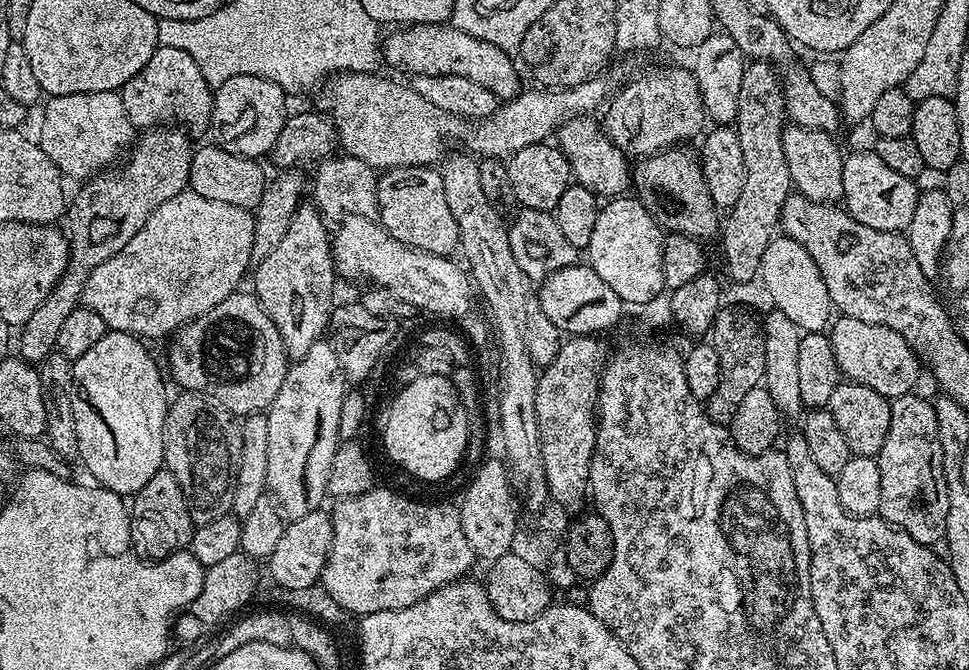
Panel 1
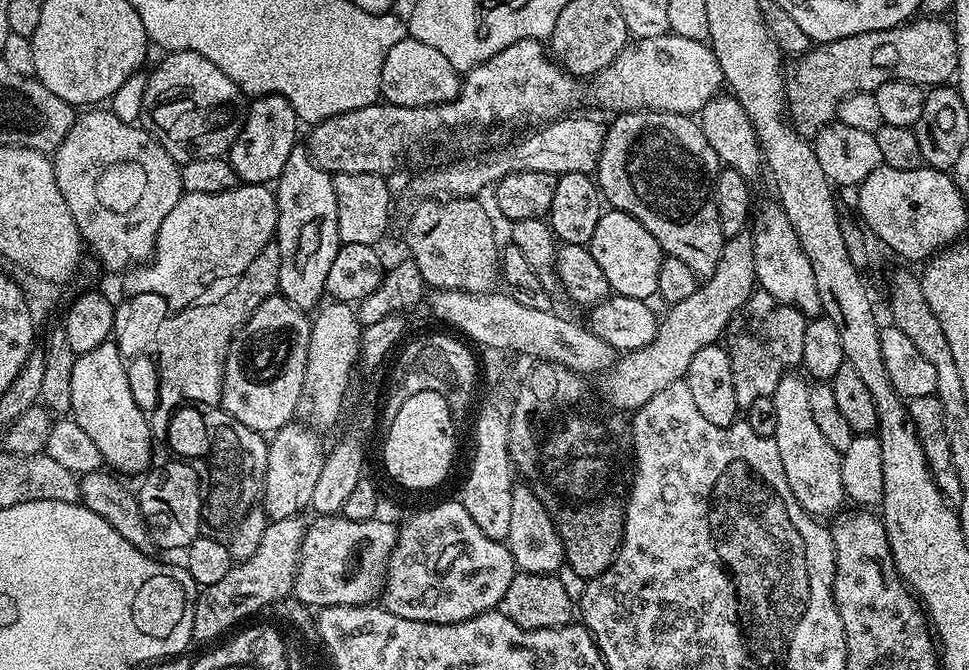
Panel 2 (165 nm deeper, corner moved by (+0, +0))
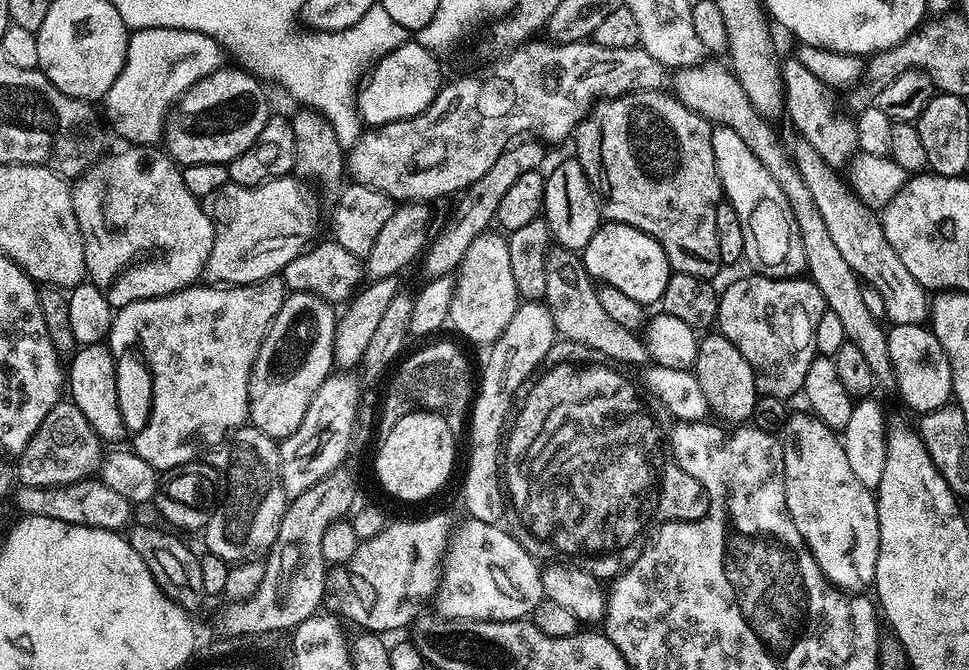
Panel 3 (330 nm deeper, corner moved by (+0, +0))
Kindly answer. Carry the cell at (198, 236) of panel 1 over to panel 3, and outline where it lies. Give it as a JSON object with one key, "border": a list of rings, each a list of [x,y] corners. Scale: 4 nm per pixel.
{"border":[[[291,175],[280,176],[253,188],[243,188],[234,183],[226,183],[203,201],[202,207],[212,220],[216,230],[208,260],[204,263],[202,276],[209,285],[231,286],[234,284],[253,284],[268,276],[277,275],[300,252],[309,247],[312,236],[312,208],[304,197],[301,181]]]}

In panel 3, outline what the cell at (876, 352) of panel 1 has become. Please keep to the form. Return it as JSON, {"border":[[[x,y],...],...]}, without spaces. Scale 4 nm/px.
{"border":[[[924,324],[896,325],[887,329],[890,346],[890,362],[896,375],[895,391],[900,392],[904,404],[916,414],[933,412],[949,403],[952,394],[952,367],[948,355],[942,350],[942,342],[934,335],[931,327]]]}

